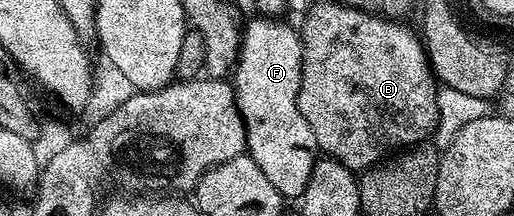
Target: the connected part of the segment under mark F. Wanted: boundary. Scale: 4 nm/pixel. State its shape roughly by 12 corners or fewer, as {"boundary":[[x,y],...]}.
{"boundary":[[246,21],[233,69],[247,152],[283,197],[320,159],[303,41]]}

